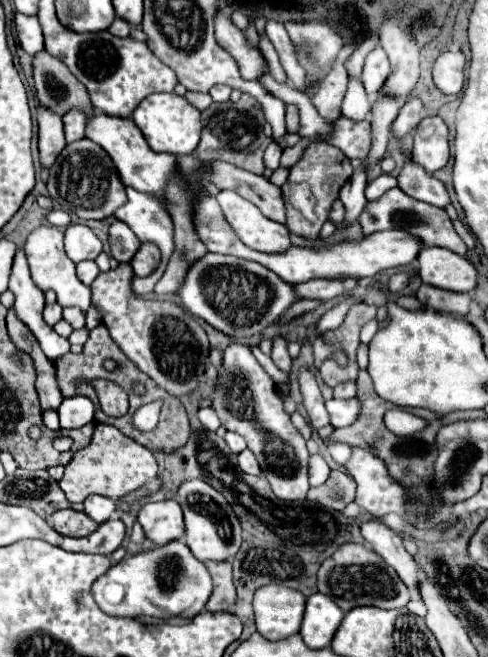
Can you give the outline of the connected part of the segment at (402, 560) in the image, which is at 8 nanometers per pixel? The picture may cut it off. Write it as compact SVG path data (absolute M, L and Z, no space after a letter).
M374 520L364 522L360 526L360 530L362 530L362 536L366 538L366 542L374 548L374 552L380 554L384 558L384 562L396 570L400 580L416 596L418 588L420 588L418 586L420 574L418 574L418 566L416 566L414 558L402 548L402 536L398 532L392 532L382 522L374 522Z

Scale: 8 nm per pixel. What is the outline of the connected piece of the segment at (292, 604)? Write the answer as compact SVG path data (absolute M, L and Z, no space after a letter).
M268 584L254 594L256 628L268 640L282 640L298 634L306 596L284 584Z

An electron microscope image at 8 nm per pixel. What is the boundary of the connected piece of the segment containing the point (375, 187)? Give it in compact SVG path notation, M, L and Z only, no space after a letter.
M382 174L382 176L378 176L376 180L368 182L368 186L366 186L366 198L368 198L368 200L376 200L376 198L380 198L386 190L394 188L396 184L398 184L398 182L396 182L396 178L394 178L392 174Z

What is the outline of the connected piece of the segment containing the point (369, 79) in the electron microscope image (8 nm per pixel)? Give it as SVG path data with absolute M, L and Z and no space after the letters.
M382 48L372 50L366 56L366 64L360 76L364 82L364 88L370 88L370 92L380 92L388 74L390 74L390 64L388 64L386 52Z

